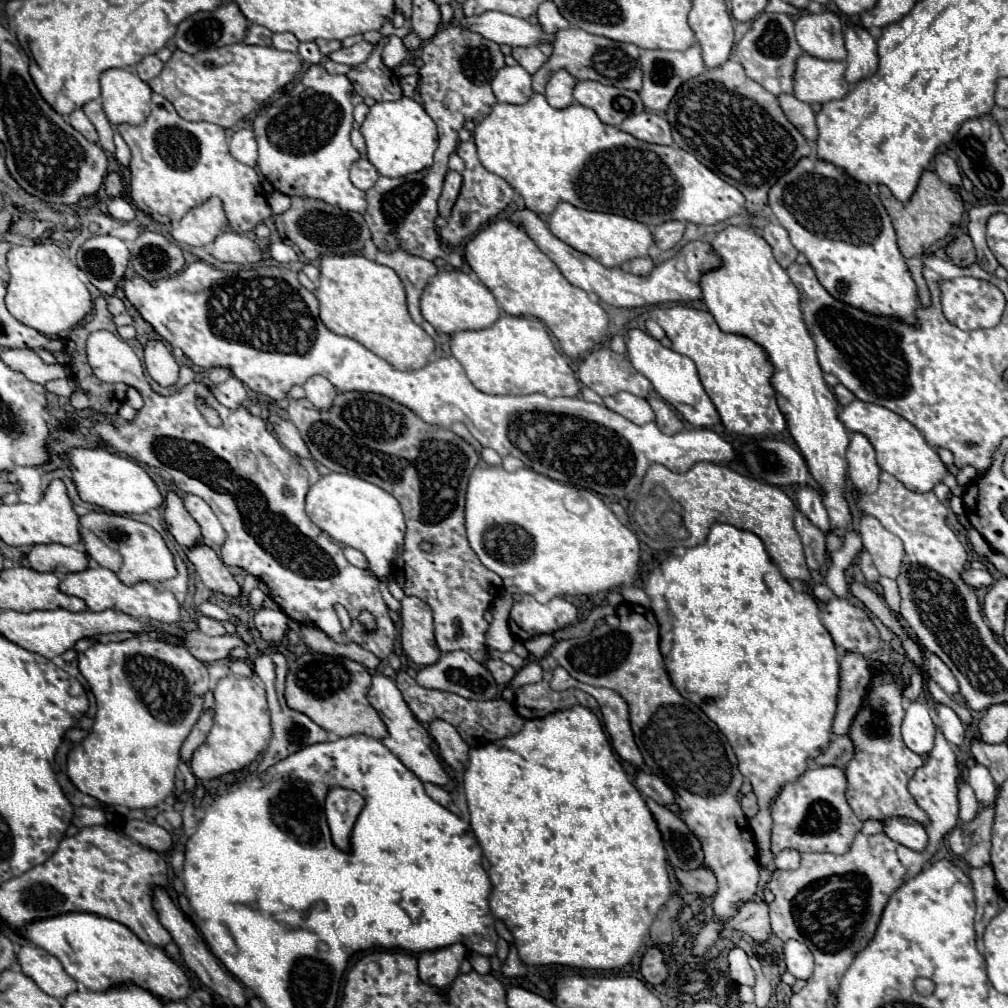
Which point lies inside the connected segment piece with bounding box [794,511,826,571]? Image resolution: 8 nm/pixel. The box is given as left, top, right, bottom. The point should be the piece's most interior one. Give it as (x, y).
(814, 541)

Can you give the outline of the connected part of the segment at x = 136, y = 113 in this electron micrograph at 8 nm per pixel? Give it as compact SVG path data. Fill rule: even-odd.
M108 69L100 77L102 107L112 125L140 125L150 113L152 89L128 69Z

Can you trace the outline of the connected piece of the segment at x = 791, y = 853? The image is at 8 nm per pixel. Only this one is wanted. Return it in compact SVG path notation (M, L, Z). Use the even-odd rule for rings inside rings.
M784 849L782 853L776 855L774 865L776 865L776 869L782 869L782 871L796 869L800 865L800 853L794 849Z

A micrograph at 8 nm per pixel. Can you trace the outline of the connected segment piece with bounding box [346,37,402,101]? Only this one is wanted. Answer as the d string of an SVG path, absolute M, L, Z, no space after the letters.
M384 37L368 57L368 61L352 67L346 77L352 87L362 97L372 97L374 101L398 101L402 97L400 79L382 63L382 47L388 39Z

